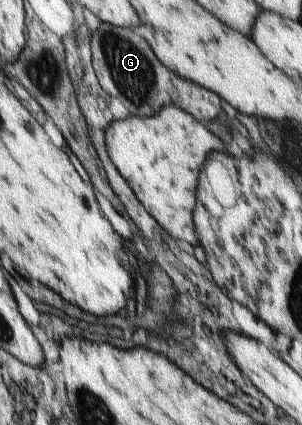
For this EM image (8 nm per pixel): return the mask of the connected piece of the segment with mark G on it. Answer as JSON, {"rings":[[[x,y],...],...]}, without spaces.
{"rings":[[[101,22],[100,28],[92,36],[92,64],[100,86],[110,97],[118,98],[130,115],[153,116],[166,104],[174,104],[186,109],[196,120],[208,121],[222,116],[220,98],[214,92],[182,80],[166,66],[162,66],[162,62],[150,50],[148,42],[131,28]]]}

